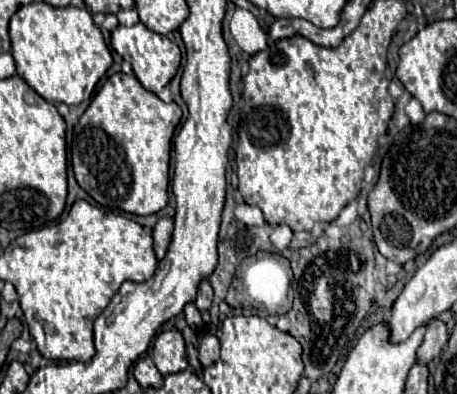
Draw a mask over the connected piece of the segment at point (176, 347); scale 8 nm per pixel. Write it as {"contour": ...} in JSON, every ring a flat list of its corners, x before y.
{"contour":[[168,330,168,332,158,334,152,348,152,360,162,376,186,370,188,360,186,360,182,334,178,330]]}

